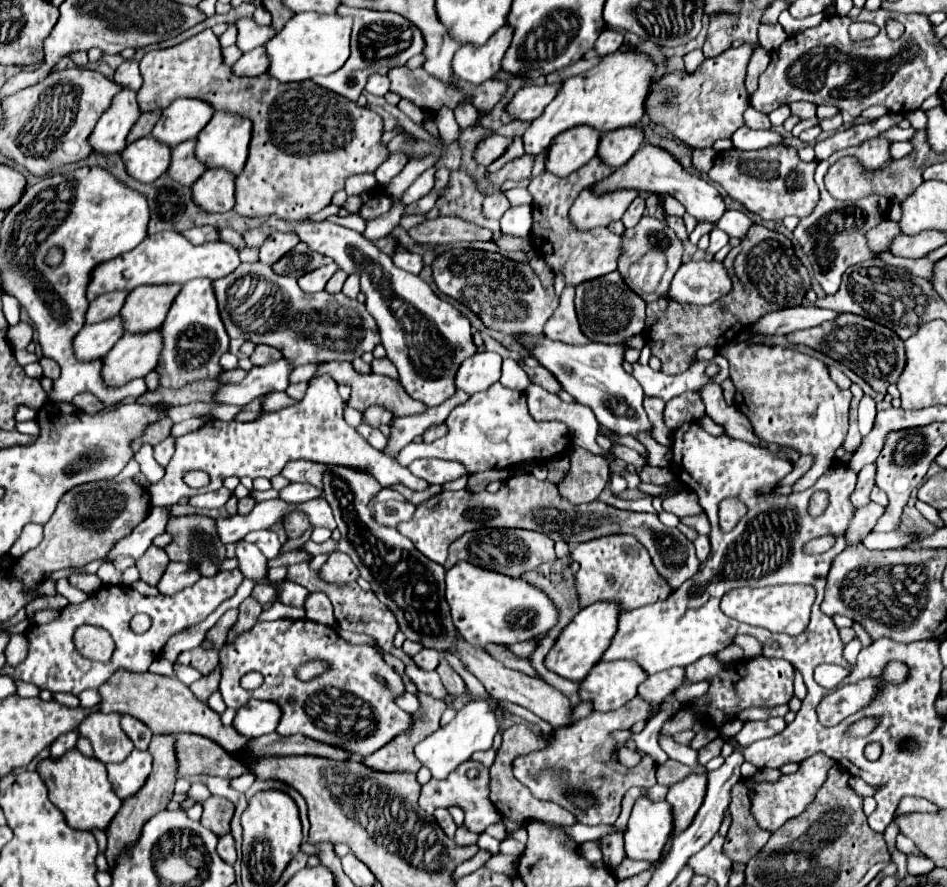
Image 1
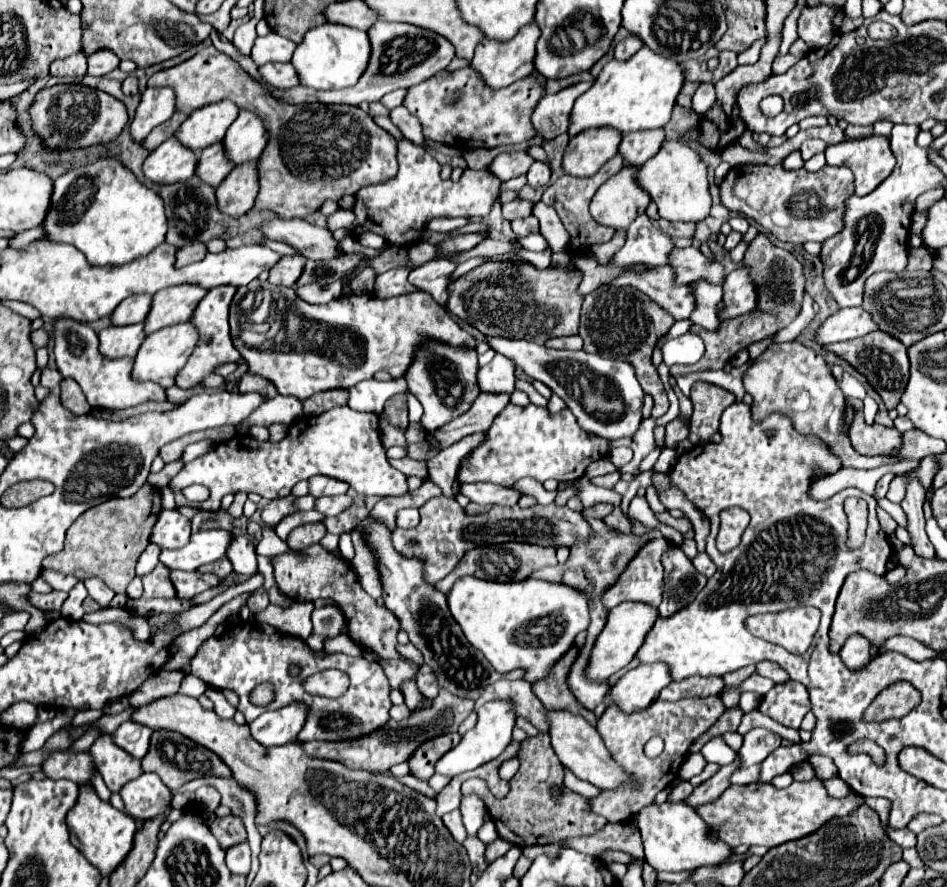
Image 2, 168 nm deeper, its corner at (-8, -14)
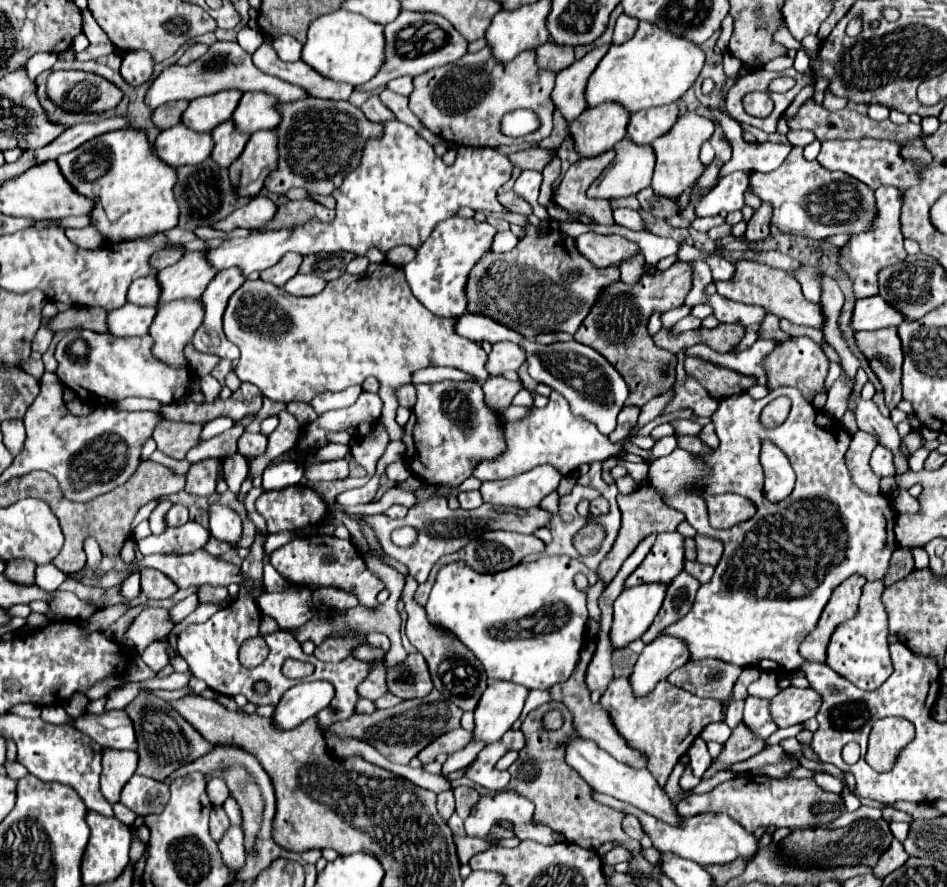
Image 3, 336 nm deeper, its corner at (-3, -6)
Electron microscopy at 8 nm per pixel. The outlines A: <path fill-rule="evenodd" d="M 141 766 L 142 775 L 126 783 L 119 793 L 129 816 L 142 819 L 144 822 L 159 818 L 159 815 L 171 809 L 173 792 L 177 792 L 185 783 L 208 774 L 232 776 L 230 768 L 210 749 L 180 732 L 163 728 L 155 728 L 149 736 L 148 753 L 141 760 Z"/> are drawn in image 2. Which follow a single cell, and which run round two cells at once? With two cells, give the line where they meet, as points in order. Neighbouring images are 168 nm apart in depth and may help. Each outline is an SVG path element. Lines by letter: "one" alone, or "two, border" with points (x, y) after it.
A: two, border (143, 772), (154, 773), (172, 792)

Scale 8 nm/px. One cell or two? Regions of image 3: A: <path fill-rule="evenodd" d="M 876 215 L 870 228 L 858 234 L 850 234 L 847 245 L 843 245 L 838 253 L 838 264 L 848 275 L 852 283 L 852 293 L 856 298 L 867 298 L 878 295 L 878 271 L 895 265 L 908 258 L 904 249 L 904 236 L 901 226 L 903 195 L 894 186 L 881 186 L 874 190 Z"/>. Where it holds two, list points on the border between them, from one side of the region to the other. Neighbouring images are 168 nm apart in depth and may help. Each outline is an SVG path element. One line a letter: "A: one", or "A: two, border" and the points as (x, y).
A: one

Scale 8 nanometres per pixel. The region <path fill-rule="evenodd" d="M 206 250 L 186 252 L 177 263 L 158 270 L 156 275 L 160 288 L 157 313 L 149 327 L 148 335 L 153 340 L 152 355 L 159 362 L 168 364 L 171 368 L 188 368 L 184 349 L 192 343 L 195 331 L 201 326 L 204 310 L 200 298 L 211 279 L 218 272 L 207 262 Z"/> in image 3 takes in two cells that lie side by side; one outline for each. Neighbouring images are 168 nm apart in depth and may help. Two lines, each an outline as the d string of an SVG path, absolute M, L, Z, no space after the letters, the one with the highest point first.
M206 250L186 252L177 263L158 270L158 305L178 299L200 299L218 272L207 262Z
M178 299L157 305L157 313L149 327L148 335L153 340L152 355L171 368L188 368L184 349L192 343L195 331L201 326L204 310L200 299Z

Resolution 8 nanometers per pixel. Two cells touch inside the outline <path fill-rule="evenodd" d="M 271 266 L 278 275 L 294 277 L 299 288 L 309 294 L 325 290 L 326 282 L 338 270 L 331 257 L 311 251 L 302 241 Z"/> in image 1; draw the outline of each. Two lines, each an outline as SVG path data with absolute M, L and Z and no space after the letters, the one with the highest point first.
M299 241L293 249L290 249L289 253L285 253L276 263L273 263L271 268L278 275L294 277L297 280L306 273L315 271L331 262L333 262L331 257L313 252L308 245Z
M331 262L330 264L326 264L315 271L310 273L306 273L300 279L297 279L297 283L299 288L305 293L316 293L322 290L325 290L326 282L332 278L332 275L336 273L338 270L338 266L336 263Z

